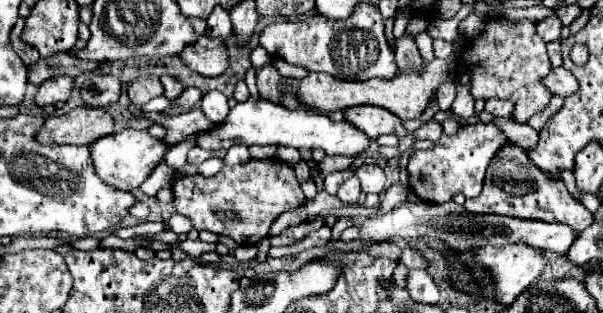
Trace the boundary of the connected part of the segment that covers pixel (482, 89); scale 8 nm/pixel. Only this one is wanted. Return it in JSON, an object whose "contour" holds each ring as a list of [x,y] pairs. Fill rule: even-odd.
{"contour":[[[489,20],[487,30],[467,42],[467,50],[459,58],[459,70],[471,72],[471,94],[475,98],[507,98],[515,102],[513,118],[525,124],[535,112],[543,110],[551,98],[551,92],[541,84],[541,78],[551,70],[545,42],[535,32],[531,20]]]}

